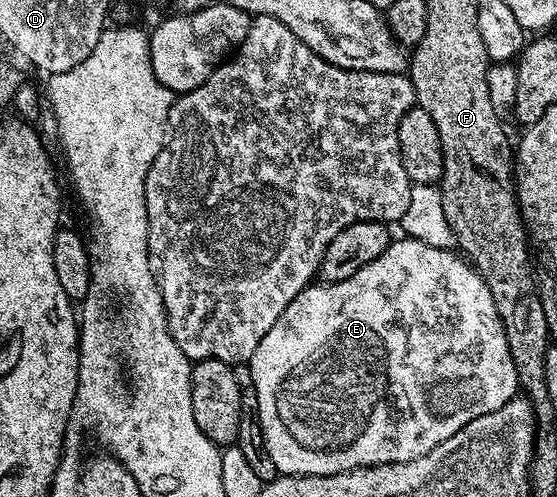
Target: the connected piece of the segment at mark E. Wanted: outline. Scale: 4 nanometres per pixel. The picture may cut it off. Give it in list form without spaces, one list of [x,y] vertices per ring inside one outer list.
[[[410,238],[392,239],[381,258],[369,262],[369,266],[361,266],[357,274],[341,282],[315,282],[303,288],[301,294],[297,294],[297,298],[285,306],[281,318],[273,322],[273,330],[261,338],[261,346],[257,346],[252,354],[249,367],[257,394],[259,425],[265,446],[269,450],[269,458],[273,458],[273,466],[277,466],[279,473],[284,476],[328,476],[354,468],[416,460],[445,442],[445,438],[453,438],[453,434],[457,434],[461,426],[473,422],[473,418],[505,406],[505,402],[512,400],[520,391],[517,370],[509,354],[509,342],[497,314],[497,306],[493,306],[489,286],[485,286],[478,272],[462,255]]]

